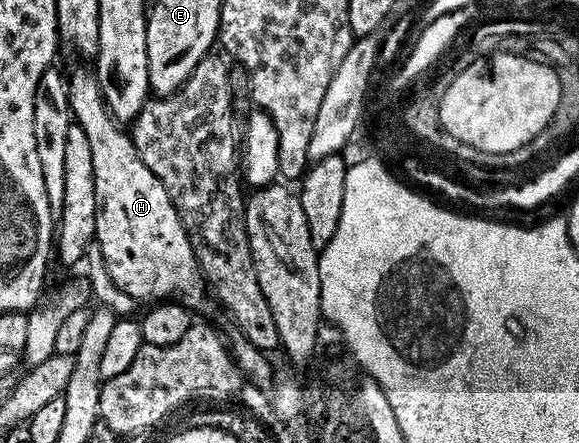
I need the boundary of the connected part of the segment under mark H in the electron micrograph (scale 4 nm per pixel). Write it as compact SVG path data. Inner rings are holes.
M78 69L68 77L68 99L73 120L88 135L88 143L92 146L92 167L96 179L96 227L94 241L97 252L106 265L108 275L114 288L126 293L135 302L158 303L163 299L178 298L181 304L191 311L197 311L202 305L202 285L204 278L198 267L192 243L182 225L180 215L164 187L164 183L144 163L134 145L134 138L126 133L121 124L115 121L110 109L106 106L104 95L98 86L98 78L93 72Z

